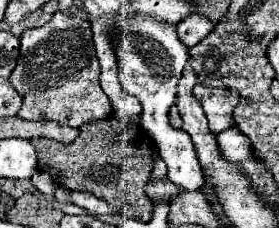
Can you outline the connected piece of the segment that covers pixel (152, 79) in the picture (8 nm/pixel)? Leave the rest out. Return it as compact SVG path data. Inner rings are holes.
M119 16L115 44L119 54L121 84L129 94L137 96L143 106L141 126L155 140L161 158L167 162L167 178L175 184L181 184L183 190L199 190L203 184L203 172L197 160L197 152L193 150L193 140L189 134L185 134L185 130L181 132L173 128L167 118L169 106L175 100L177 82L189 60L189 48L179 40L173 26L161 24L149 16Z

